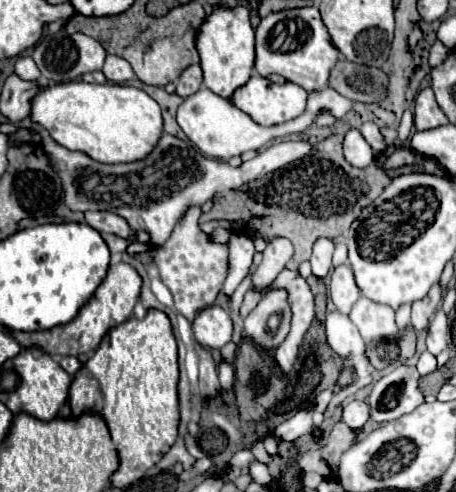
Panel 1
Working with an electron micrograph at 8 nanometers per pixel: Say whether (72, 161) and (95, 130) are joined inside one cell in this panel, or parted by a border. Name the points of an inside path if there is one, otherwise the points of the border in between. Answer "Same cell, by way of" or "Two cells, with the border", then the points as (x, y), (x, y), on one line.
Two cells, with the border (41, 127), (48, 130), (52, 139), (56, 140), (61, 146), (72, 151), (84, 152), (93, 160), (103, 164), (133, 163), (141, 160)

